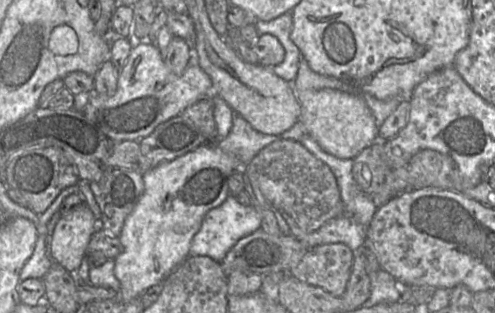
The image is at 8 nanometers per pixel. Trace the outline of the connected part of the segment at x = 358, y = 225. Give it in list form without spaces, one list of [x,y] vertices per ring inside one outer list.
[[[305,135],[301,139],[301,143],[316,158],[324,162],[332,170],[339,186],[341,200],[346,208],[346,215],[330,219],[320,225],[305,239],[305,242],[302,243],[302,245],[305,249],[311,249],[319,245],[342,243],[348,246],[353,252],[357,249],[361,249],[366,243],[366,229],[371,223],[378,207],[358,186],[352,172],[353,160],[340,159],[329,154],[323,150],[320,145],[310,137],[310,135]]]

